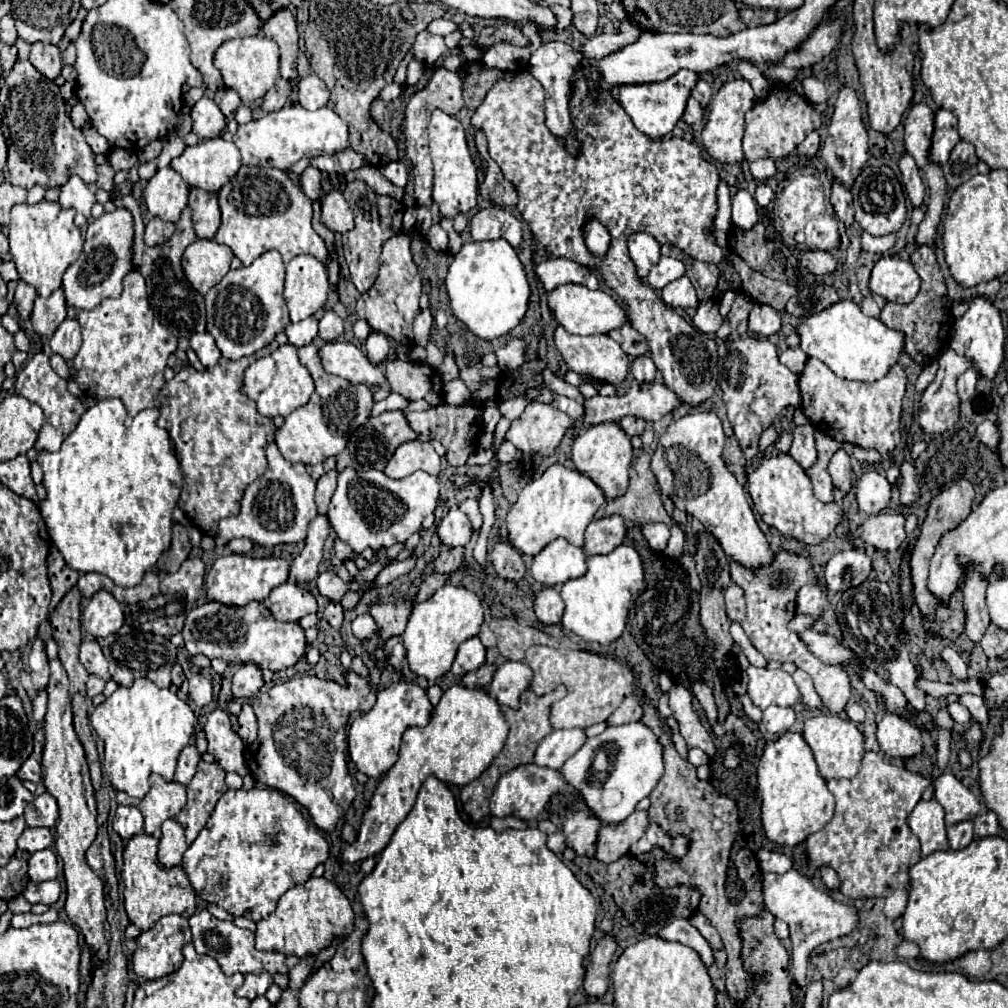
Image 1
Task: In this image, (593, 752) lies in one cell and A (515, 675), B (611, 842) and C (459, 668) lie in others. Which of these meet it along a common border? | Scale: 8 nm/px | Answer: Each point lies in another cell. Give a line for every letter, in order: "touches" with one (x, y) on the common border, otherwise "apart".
A: apart
B: touches (621, 821)
C: apart

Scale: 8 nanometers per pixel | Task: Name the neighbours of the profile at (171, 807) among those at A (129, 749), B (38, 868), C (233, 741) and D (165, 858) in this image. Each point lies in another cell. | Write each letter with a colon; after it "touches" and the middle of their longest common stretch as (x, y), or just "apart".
A: touches (149, 781)
B: apart
C: apart
D: touches (164, 821)

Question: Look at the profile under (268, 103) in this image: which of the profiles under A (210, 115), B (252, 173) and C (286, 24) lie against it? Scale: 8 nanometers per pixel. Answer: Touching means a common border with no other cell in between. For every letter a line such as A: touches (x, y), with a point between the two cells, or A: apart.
A: apart
B: apart
C: touches (290, 83)

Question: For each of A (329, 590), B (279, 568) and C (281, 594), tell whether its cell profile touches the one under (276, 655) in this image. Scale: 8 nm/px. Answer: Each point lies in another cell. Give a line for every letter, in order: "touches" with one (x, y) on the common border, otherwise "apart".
A: apart
B: touches (235, 605)
C: touches (275, 617)

